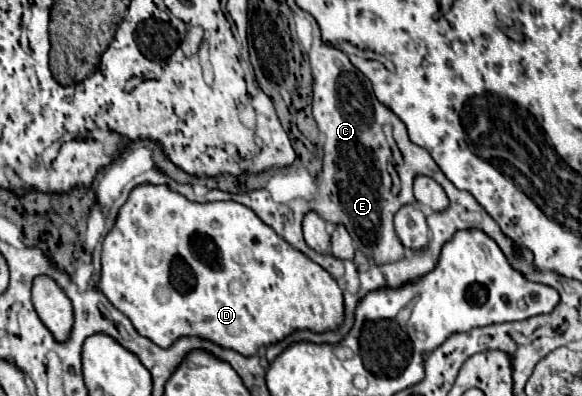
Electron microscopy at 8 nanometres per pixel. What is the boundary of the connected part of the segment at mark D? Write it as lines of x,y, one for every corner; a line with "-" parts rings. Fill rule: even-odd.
139,186
131,192
129,200
121,206
117,222
113,230
105,236
103,242
103,270
101,270
101,282
99,288
109,298
109,302
123,312
133,328
159,348
169,348
177,336
201,336
203,340
211,340
213,344
219,344
221,348
231,348
235,352
241,352
241,356
255,356
259,348
267,348
271,344
281,342
289,334
297,330
311,330
311,332
327,332
337,330
345,320
345,308
343,308
343,294
337,286
337,282
325,272
321,266
311,262
305,254
291,248
285,240
281,240
267,224
263,224
249,208
237,202
209,202
209,204
195,204
183,198
181,194
171,192
167,186

